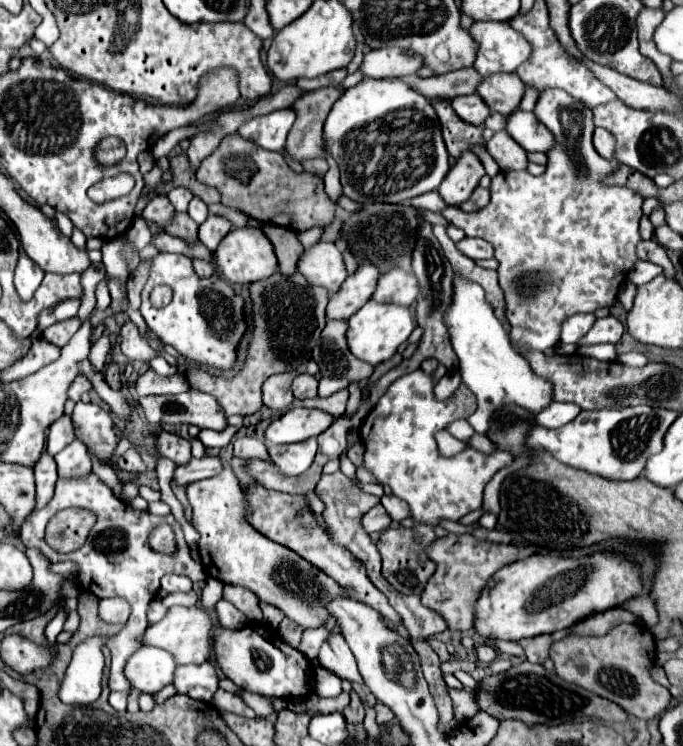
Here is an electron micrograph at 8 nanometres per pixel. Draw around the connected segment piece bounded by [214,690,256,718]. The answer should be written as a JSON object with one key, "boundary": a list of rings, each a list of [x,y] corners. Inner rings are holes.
{"boundary":[[[218,690],[214,694],[214,702],[220,710],[226,710],[226,712],[234,712],[234,714],[240,714],[244,718],[256,718],[254,710],[246,708],[244,700],[238,696],[238,694],[232,694],[232,692],[224,692],[224,690]]]}

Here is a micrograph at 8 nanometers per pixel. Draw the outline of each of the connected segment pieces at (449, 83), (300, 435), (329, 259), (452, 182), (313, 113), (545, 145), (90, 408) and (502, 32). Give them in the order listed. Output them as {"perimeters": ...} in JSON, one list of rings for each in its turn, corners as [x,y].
{"perimeters":[[[[462,68],[454,70],[442,76],[432,76],[432,78],[418,78],[418,76],[404,76],[404,82],[414,86],[418,92],[422,92],[428,100],[452,100],[456,96],[464,94],[474,94],[480,74],[474,68]]],[[[290,408],[284,416],[274,420],[266,428],[264,440],[268,446],[302,442],[312,436],[320,436],[332,422],[334,422],[334,418],[322,410]]],[[[316,242],[314,246],[306,248],[298,260],[298,272],[302,272],[312,286],[322,286],[332,294],[348,276],[342,254],[332,242]]],[[[462,154],[458,162],[450,168],[450,174],[444,178],[442,186],[438,188],[440,196],[450,206],[460,206],[470,198],[474,188],[478,186],[478,180],[484,176],[482,162],[474,154]]],[[[336,86],[318,88],[314,92],[304,94],[292,104],[292,110],[296,112],[296,122],[288,134],[286,152],[296,162],[302,162],[306,158],[316,158],[316,156],[324,158],[322,126],[332,104],[342,94],[342,90]]],[[[516,110],[506,116],[506,128],[510,138],[514,138],[526,152],[548,152],[554,146],[554,138],[542,122],[532,112]]],[[[78,402],[72,414],[74,424],[78,426],[80,434],[78,438],[86,444],[90,452],[94,452],[102,462],[110,464],[110,456],[118,444],[118,438],[114,434],[114,424],[110,418],[110,412],[100,408],[98,404],[84,404]]],[[[474,22],[470,34],[478,42],[474,68],[484,76],[494,72],[516,72],[532,54],[532,46],[526,38],[508,22]]]]}

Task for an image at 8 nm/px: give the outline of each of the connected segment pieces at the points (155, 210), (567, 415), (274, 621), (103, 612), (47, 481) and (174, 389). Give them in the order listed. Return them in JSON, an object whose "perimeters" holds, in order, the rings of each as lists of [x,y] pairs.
{"perimeters":[[[[156,196],[156,198],[152,198],[152,200],[148,202],[148,206],[144,208],[142,218],[146,218],[148,222],[154,222],[154,224],[158,226],[158,230],[164,230],[164,228],[172,222],[172,218],[174,218],[174,208],[170,206],[168,198]]],[[[552,402],[550,406],[546,406],[542,412],[538,412],[534,416],[534,422],[544,428],[558,428],[558,426],[572,422],[578,416],[578,412],[580,412],[580,408],[576,404]]],[[[260,604],[260,608],[262,608],[262,612],[264,612],[264,622],[268,624],[268,626],[272,626],[272,628],[278,628],[278,624],[284,620],[284,614],[278,610],[278,608],[274,608],[274,606],[270,606],[270,604]]],[[[124,598],[100,600],[100,618],[110,624],[124,624],[130,616],[130,604]]],[[[44,452],[34,466],[34,476],[36,476],[36,510],[42,510],[54,496],[54,486],[58,480],[54,458]]],[[[150,368],[148,372],[144,372],[144,374],[136,380],[136,392],[138,392],[138,396],[178,394],[178,392],[186,392],[188,388],[190,388],[190,384],[186,382],[184,376],[180,376],[180,374],[160,376],[160,374],[156,374],[152,368]]]]}

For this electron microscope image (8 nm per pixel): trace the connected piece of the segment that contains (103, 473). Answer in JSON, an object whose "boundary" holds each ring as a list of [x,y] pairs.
{"boundary":[[[92,455],[91,458],[92,461],[92,471],[95,475],[98,476],[98,478],[104,482],[104,484],[106,484],[107,486],[109,486],[111,488],[111,490],[114,492],[114,495],[118,498],[121,497],[121,488],[122,488],[122,484],[120,483],[120,481],[117,478],[116,473],[114,472],[114,470],[108,466],[108,465],[104,465],[102,464],[95,455]]]}

